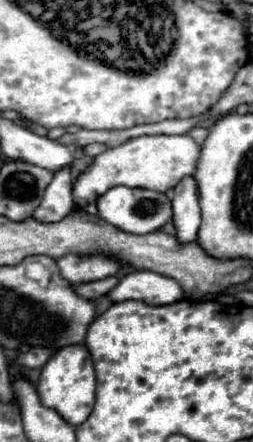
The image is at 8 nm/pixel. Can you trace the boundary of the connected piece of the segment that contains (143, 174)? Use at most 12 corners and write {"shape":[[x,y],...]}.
{"shape":[[142,135],[92,159],[76,207],[116,185],[166,193],[194,175],[190,135]]}

